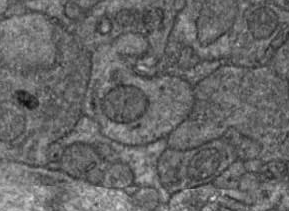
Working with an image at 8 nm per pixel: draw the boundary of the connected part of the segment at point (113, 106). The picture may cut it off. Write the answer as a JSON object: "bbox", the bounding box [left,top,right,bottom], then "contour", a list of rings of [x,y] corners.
{"bbox":[82,32,194,146],"contour":[[[129,32],[109,44],[99,45],[90,54],[91,72],[82,114],[98,122],[104,136],[127,146],[146,145],[167,138],[194,106],[194,87],[187,81],[167,73],[144,77],[130,66],[131,60],[143,58],[148,49],[145,36]]]}

